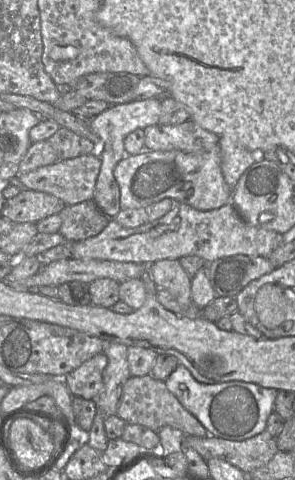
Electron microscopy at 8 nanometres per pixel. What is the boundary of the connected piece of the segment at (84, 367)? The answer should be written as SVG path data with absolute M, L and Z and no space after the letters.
M101 352L68 373L64 382L72 395L86 400L97 398L103 388L103 372L107 363L107 356Z

